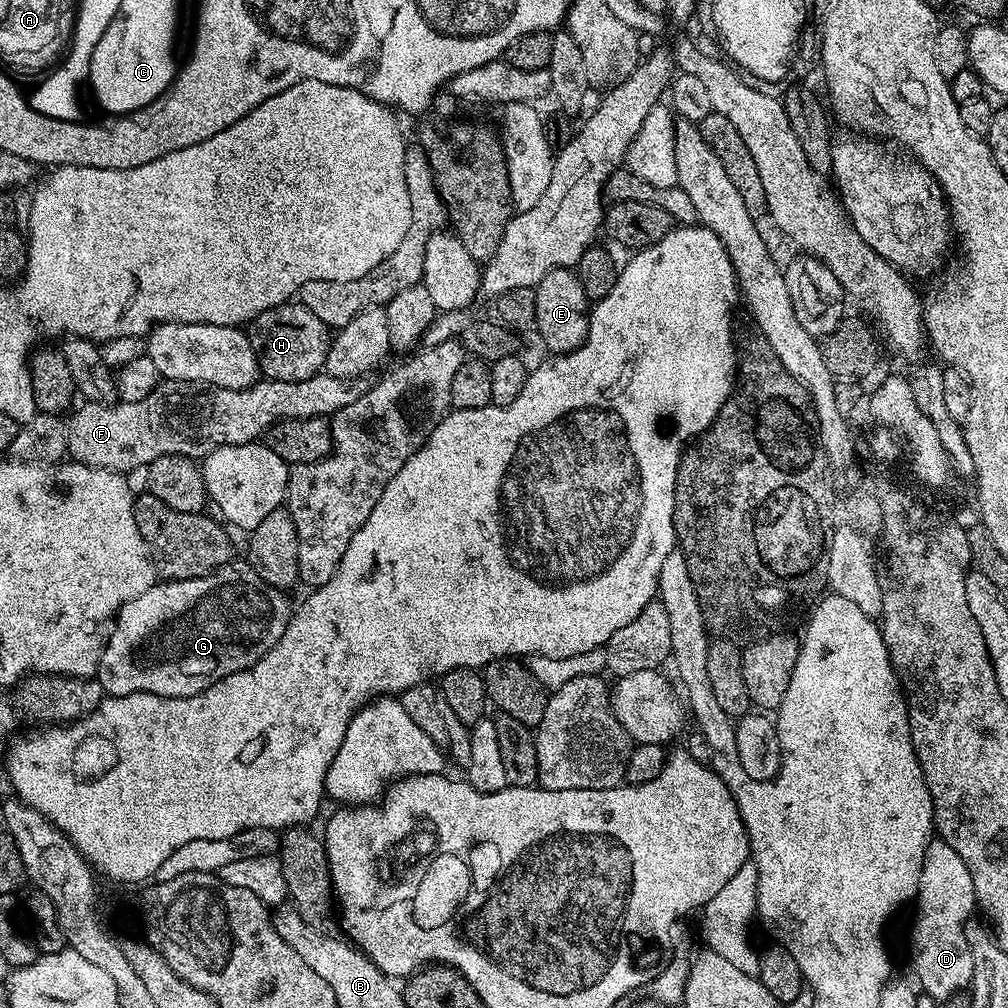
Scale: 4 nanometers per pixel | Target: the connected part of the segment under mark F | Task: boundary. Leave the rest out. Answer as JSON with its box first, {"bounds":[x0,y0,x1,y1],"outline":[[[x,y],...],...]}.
{"bounds":[66,374,362,474],"outline":[[[327,374],[306,378],[302,382],[278,382],[264,378],[251,388],[242,390],[219,388],[213,384],[194,384],[190,380],[164,380],[157,383],[156,389],[146,394],[142,402],[81,403],[81,408],[77,407],[66,420],[68,456],[77,464],[125,474],[132,474],[135,468],[147,469],[149,464],[166,454],[203,458],[222,446],[259,441],[273,424],[279,424],[282,420],[305,420],[311,416],[330,418],[342,410],[342,406],[350,406],[350,402],[360,397],[362,388],[358,385],[359,383],[349,383]]]}

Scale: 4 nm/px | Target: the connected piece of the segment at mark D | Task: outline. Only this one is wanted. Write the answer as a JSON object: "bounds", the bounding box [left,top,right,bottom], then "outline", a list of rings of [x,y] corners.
{"bounds":[912,838,978,1002],"outline":[[[933,838],[926,846],[915,908],[916,925],[912,928],[912,944],[916,947],[915,979],[925,995],[943,1002],[955,992],[963,992],[971,985],[974,954],[968,919],[972,911],[977,911],[978,905],[974,882],[970,878],[970,870],[966,870],[966,862],[962,862],[962,858],[958,858],[958,854],[954,854],[954,850],[950,850],[948,843],[942,839]]]}

